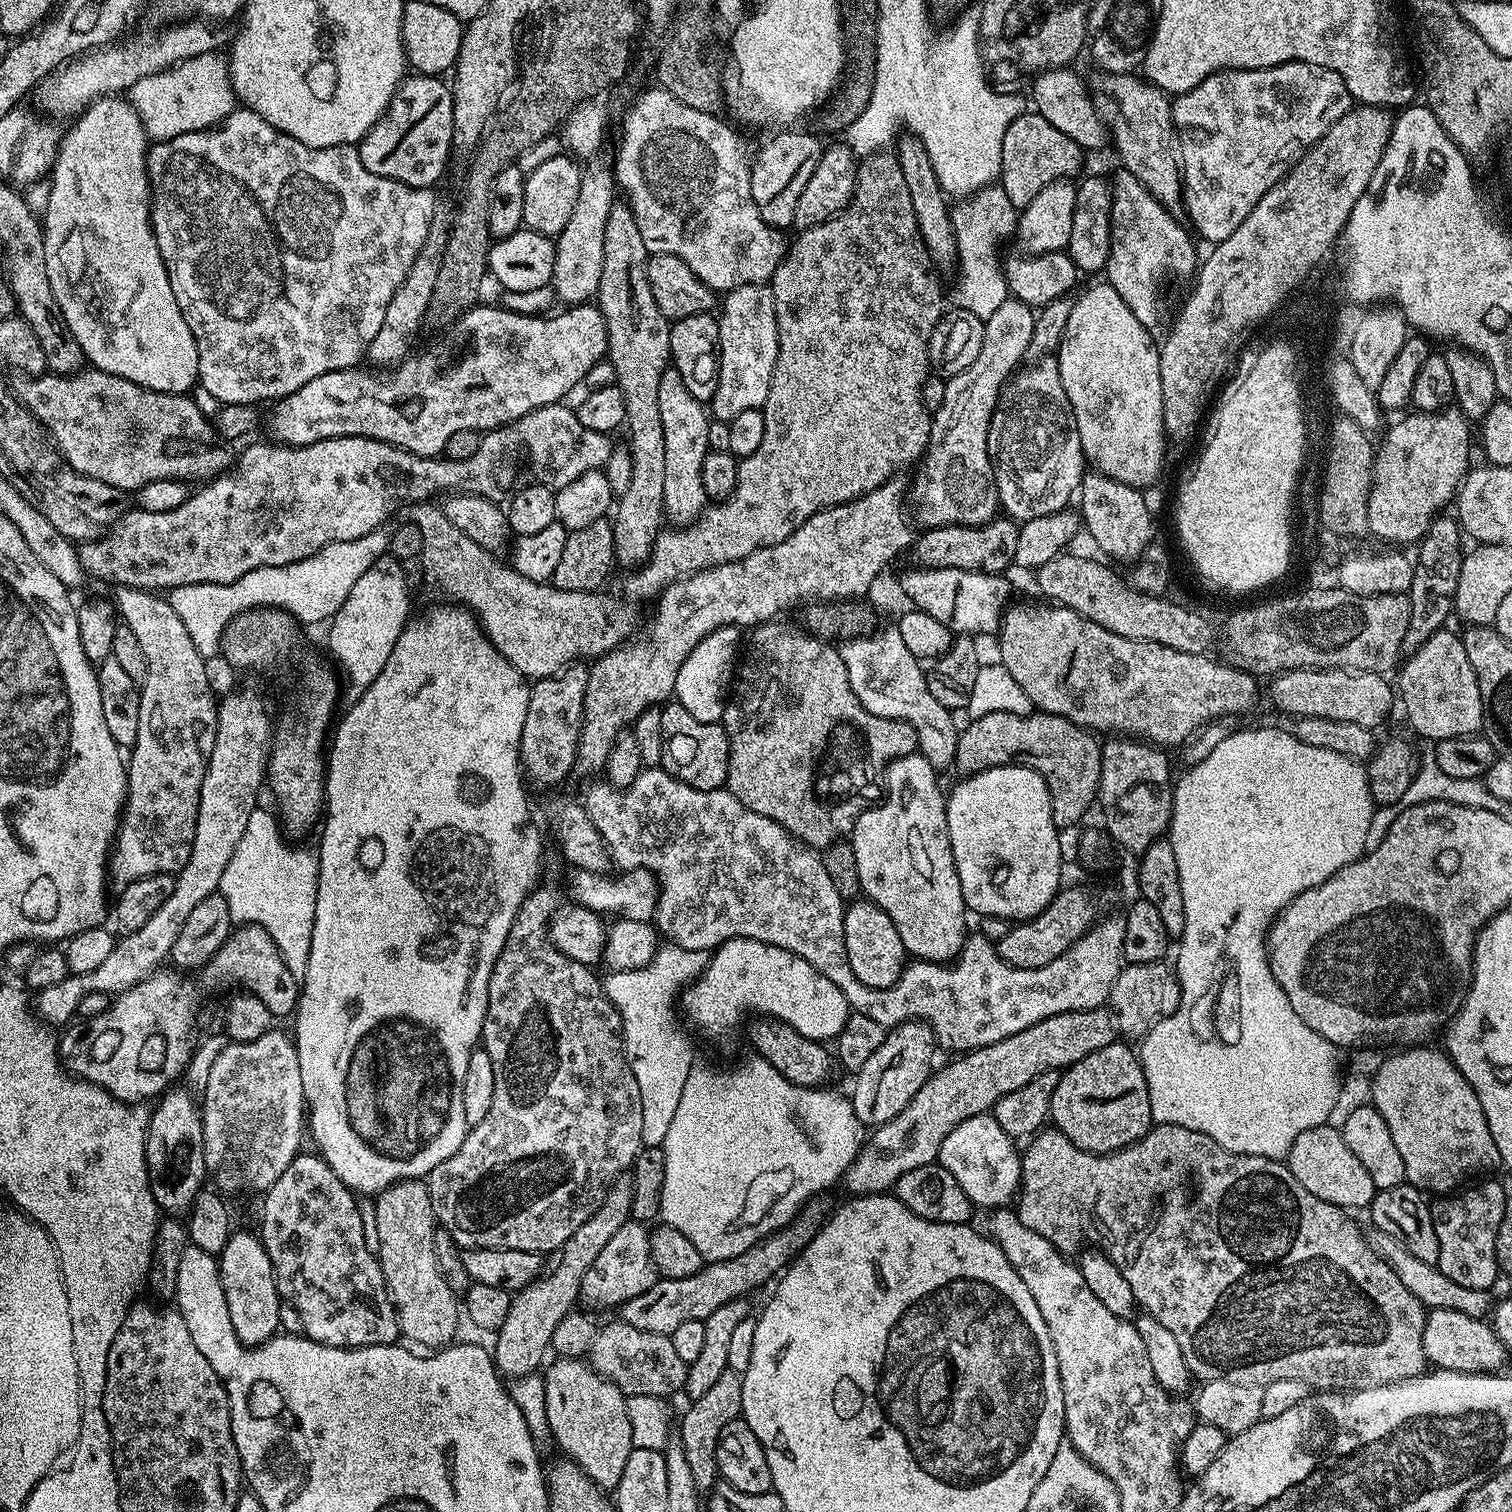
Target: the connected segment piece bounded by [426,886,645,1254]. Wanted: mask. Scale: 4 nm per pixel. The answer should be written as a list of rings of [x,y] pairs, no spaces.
[[[537,887],[536,891],[526,898],[526,902],[522,904],[514,922],[510,926],[510,934],[506,938],[506,946],[502,950],[502,954],[498,958],[498,962],[494,966],[494,970],[490,974],[490,982],[488,983],[488,1009],[486,1010],[486,1018],[484,1025],[480,1031],[480,1039],[482,1041],[482,1050],[486,1054],[490,1054],[490,1062],[494,1066],[494,1102],[490,1102],[490,1111],[486,1114],[486,1118],[482,1118],[482,1122],[471,1125],[468,1129],[468,1137],[462,1142],[462,1146],[458,1146],[458,1150],[454,1154],[450,1154],[450,1158],[446,1158],[446,1162],[442,1162],[438,1166],[434,1166],[434,1170],[429,1172],[426,1177],[428,1185],[428,1193],[430,1194],[430,1202],[432,1203],[432,1213],[436,1215],[436,1223],[439,1227],[444,1228],[452,1235],[452,1241],[456,1244],[457,1249],[467,1250],[469,1248],[505,1248],[506,1250],[530,1250],[547,1254],[555,1248],[561,1248],[566,1242],[566,1238],[570,1238],[570,1234],[574,1234],[574,1230],[578,1230],[578,1226],[582,1226],[591,1218],[596,1210],[602,1206],[604,1196],[608,1193],[608,1188],[612,1185],[613,1180],[617,1176],[627,1173],[633,1167],[636,1156],[639,1155],[642,1145],[645,1143],[642,1138],[642,1094],[638,1094],[638,1082],[634,1078],[634,1074],[628,1065],[628,1059],[624,1057],[624,1037],[622,1035],[622,1022],[620,1021],[620,1011],[612,1003],[609,1002],[608,996],[604,993],[601,977],[595,976],[593,969],[582,962],[574,962],[570,958],[566,958],[566,954],[562,954],[548,939],[548,923],[552,920],[552,915],[556,913],[558,901],[556,901],[556,892],[552,888]]]

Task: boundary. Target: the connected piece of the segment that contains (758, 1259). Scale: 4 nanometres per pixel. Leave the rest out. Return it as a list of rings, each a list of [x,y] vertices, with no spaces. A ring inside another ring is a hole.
[[[821,1194],[809,1199],[802,1208],[802,1214],[797,1215],[783,1230],[764,1237],[749,1252],[735,1256],[733,1260],[705,1263],[699,1274],[690,1278],[657,1279],[656,1284],[646,1290],[646,1294],[638,1294],[638,1298],[630,1298],[623,1304],[623,1323],[643,1332],[671,1334],[681,1322],[705,1320],[714,1314],[714,1310],[718,1310],[718,1306],[747,1297],[751,1288],[762,1287],[772,1275],[775,1277],[781,1270],[787,1269],[800,1251],[814,1239],[821,1223],[830,1215],[828,1198]]]

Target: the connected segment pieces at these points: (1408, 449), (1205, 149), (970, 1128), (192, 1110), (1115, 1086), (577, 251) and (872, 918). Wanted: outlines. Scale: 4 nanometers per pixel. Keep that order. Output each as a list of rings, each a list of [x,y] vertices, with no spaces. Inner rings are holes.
[[[1449,406],[1439,412],[1417,412],[1413,411],[1412,416],[1401,415],[1396,425],[1389,430],[1384,436],[1384,441],[1378,444],[1378,447],[1374,452],[1374,463],[1372,465],[1372,489],[1370,490],[1370,506],[1368,507],[1368,532],[1371,535],[1376,535],[1380,540],[1389,540],[1389,545],[1392,546],[1408,546],[1404,544],[1415,545],[1417,541],[1423,537],[1424,532],[1428,528],[1428,523],[1431,521],[1437,513],[1453,503],[1454,497],[1460,490],[1460,483],[1464,481],[1464,477],[1468,475],[1470,471],[1470,463],[1468,464],[1468,439],[1473,439],[1474,432],[1470,427],[1470,421],[1463,412],[1460,411],[1459,407]]]
[[[1295,60],[1293,64],[1279,64],[1273,68],[1226,68],[1222,72],[1208,76],[1202,82],[1198,82],[1198,86],[1194,86],[1194,90],[1175,97],[1171,101],[1171,106],[1174,132],[1178,137],[1178,156],[1182,161],[1183,207],[1186,212],[1188,208],[1188,216],[1192,219],[1193,224],[1191,227],[1201,241],[1204,239],[1219,242],[1230,238],[1230,234],[1234,234],[1234,230],[1238,230],[1238,226],[1242,226],[1242,218],[1246,218],[1246,214],[1250,214],[1250,210],[1254,210],[1254,206],[1260,201],[1262,194],[1266,194],[1266,190],[1273,188],[1284,177],[1289,167],[1302,159],[1305,152],[1324,137],[1326,130],[1330,130],[1330,126],[1334,126],[1334,122],[1338,122],[1338,118],[1342,118],[1342,114],[1346,114],[1353,108],[1354,101],[1350,90],[1346,90],[1346,82],[1337,72]]]
[[[991,1113],[975,1115],[974,1118],[968,1118],[965,1122],[952,1128],[950,1134],[943,1139],[938,1163],[946,1170],[950,1170],[950,1174],[954,1174],[954,1178],[958,1178],[958,1186],[962,1186],[962,1190],[966,1190],[973,1205],[980,1207],[981,1204],[982,1207],[988,1208],[987,1210],[1000,1210],[1011,1205],[1020,1190],[1021,1153],[1018,1148],[1016,1152],[1016,1148],[1012,1144],[1015,1144],[1013,1137],[1008,1136],[1002,1130],[995,1115]]]
[[[172,1091],[159,1097],[160,1105],[153,1107],[148,1117],[146,1166],[157,1208],[164,1214],[184,1214],[205,1187],[201,1109],[186,1093]]]
[[[1113,1042],[1102,1046],[1102,1050],[1094,1050],[1094,1054],[1086,1054],[1082,1062],[1074,1062],[1060,1072],[1060,1081],[1052,1095],[1050,1120],[1055,1131],[1066,1134],[1076,1148],[1087,1152],[1103,1154],[1119,1152],[1127,1144],[1140,1140],[1153,1127],[1154,1117],[1150,1110],[1148,1097],[1148,1073],[1145,1065],[1136,1061],[1137,1053],[1127,1048],[1124,1042]]]
[[[592,164],[583,169],[578,199],[574,202],[574,210],[560,235],[555,237],[554,266],[552,267],[552,283],[557,301],[568,306],[575,306],[591,301],[598,290],[598,282],[602,282],[602,250],[606,239],[606,217],[610,214],[614,201],[618,196],[618,186],[614,181],[614,172],[604,164]]]
[[[856,898],[844,909],[844,941],[848,951],[850,970],[854,970],[854,978],[871,988],[889,988],[898,982],[904,973],[906,953],[902,946],[902,938],[890,922],[890,914],[879,908],[874,901],[867,898]]]

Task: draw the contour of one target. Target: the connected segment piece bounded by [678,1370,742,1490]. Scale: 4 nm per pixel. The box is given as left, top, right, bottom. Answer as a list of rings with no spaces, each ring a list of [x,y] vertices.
[[[734,1371],[723,1372],[702,1394],[702,1398],[691,1401],[687,1405],[684,1417],[680,1420],[680,1433],[678,1439],[682,1450],[686,1454],[686,1462],[690,1466],[690,1471],[694,1476],[696,1487],[701,1490],[711,1490],[716,1487],[720,1471],[716,1461],[716,1447],[718,1446],[718,1434],[722,1434],[722,1429],[737,1419],[741,1415],[742,1406],[742,1376]]]

